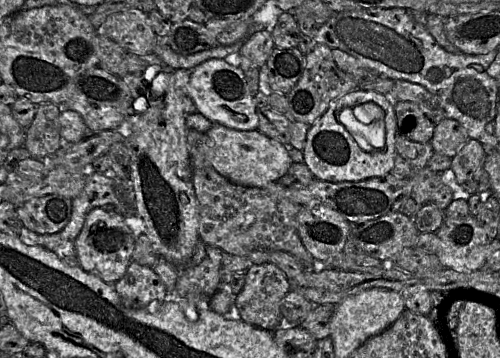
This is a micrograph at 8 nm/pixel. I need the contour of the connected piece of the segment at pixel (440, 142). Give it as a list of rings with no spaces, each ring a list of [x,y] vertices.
[[[445,117],[435,125],[430,144],[434,153],[453,158],[468,139],[458,121]]]

